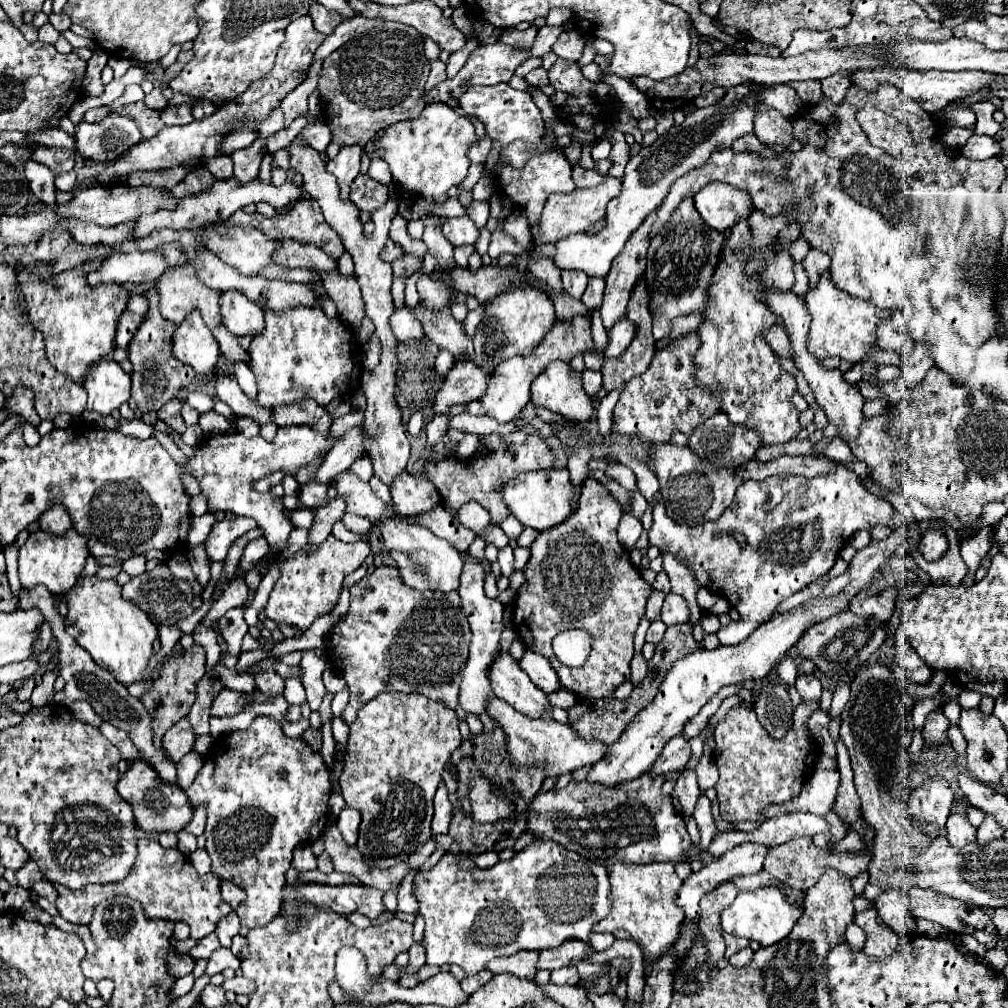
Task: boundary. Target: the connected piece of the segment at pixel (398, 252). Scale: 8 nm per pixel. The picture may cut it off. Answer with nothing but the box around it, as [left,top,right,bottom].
[381,239,403,263]

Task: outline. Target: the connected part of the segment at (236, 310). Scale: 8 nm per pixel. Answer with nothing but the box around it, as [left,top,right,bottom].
[221,291,265,337]

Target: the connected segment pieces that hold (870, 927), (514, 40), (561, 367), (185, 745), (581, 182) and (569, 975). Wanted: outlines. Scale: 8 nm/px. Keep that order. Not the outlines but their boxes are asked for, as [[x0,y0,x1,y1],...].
[[855,909,897,957],[499,27,537,51],[531,361,593,421],[161,719,195,763],[573,167,603,187],[551,967,579,985]]

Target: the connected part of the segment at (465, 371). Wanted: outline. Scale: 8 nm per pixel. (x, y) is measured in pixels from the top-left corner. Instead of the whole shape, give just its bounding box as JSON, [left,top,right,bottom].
[433,361,493,415]

